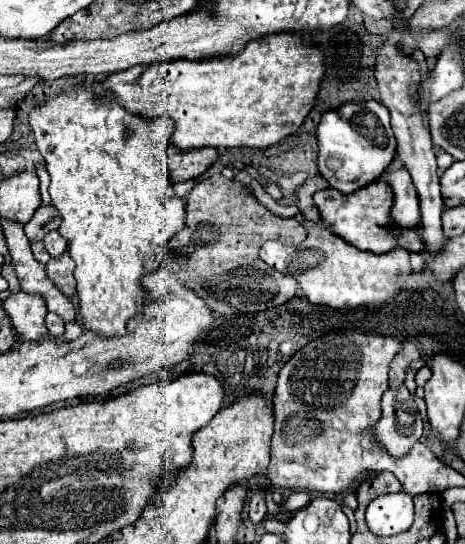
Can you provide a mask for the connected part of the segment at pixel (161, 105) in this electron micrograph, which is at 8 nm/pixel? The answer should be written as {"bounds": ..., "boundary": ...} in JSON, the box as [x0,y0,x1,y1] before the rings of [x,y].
{"bounds":[102,34,324,184],"boundary":[[[272,34],[252,40],[236,56],[132,66],[106,76],[102,84],[130,114],[144,120],[172,116],[176,148],[204,148],[200,152],[168,148],[166,162],[176,184],[204,174],[216,162],[220,148],[268,148],[294,134],[316,102],[322,76],[324,54],[316,46],[306,46],[300,36]]]}

